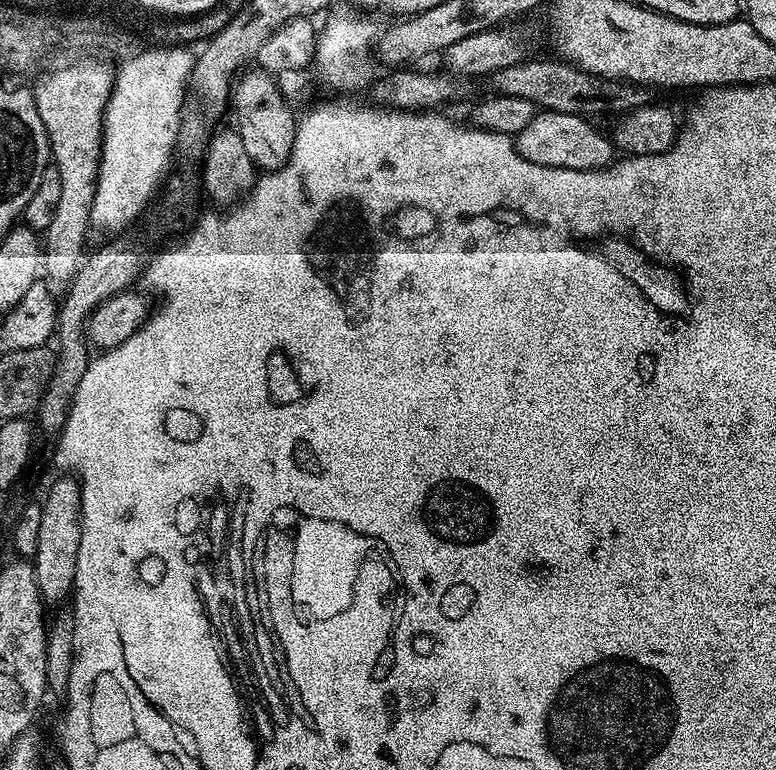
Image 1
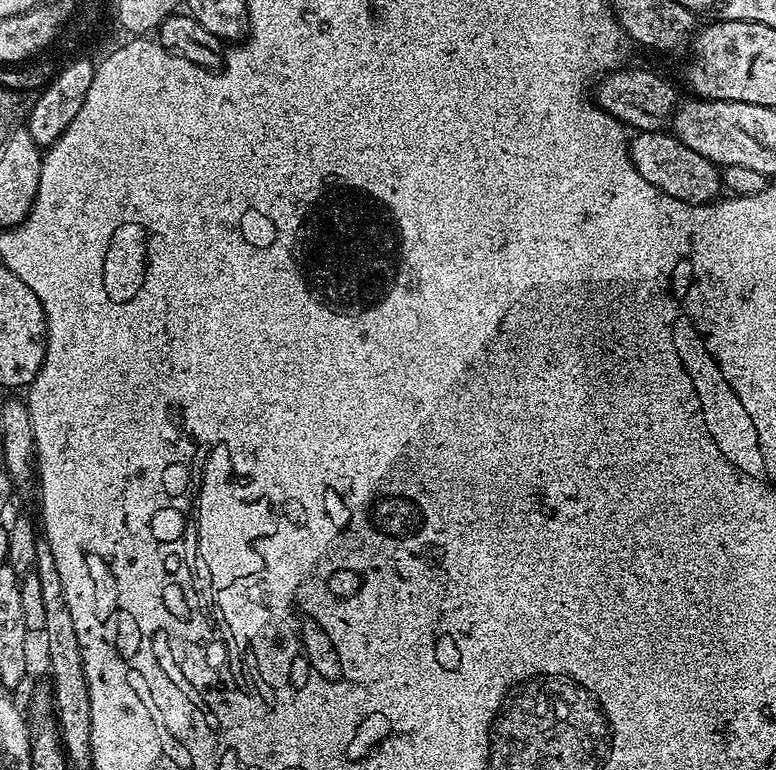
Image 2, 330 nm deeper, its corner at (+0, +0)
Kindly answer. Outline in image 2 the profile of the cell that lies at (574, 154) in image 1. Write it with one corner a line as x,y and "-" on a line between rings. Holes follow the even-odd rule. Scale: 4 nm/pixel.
667,131
636,132
630,140
630,151
638,174
642,174
642,178
646,178
646,182
659,192
670,194
670,198
685,200
687,204
710,204
721,195
721,169
702,158
702,154
694,154
690,146

